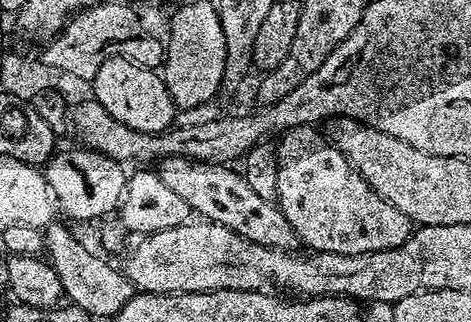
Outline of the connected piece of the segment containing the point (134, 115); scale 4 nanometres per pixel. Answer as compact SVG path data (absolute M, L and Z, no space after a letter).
M116 56L104 60L91 81L92 99L107 110L107 114L131 130L139 132L164 132L174 123L175 105L165 90L160 75L152 68L145 68L130 60Z

